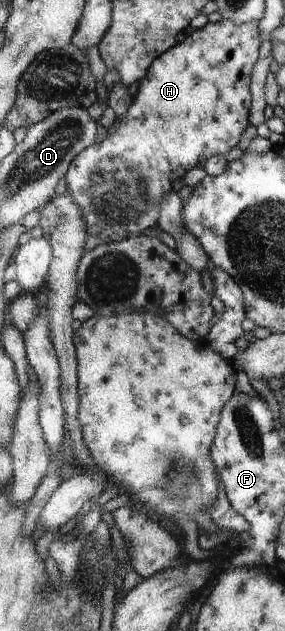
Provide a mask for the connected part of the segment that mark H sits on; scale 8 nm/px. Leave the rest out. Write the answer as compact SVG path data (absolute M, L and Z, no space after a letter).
M222 19L194 29L182 43L152 61L147 76L139 81L132 104L118 122L115 119L107 128L108 137L83 150L66 175L68 190L81 206L93 234L105 240L116 234L142 235L146 228L156 228L160 202L170 192L172 182L184 178L194 167L203 168L210 157L226 156L240 142L242 132L248 128L248 84L260 45L258 21L240 25Z

